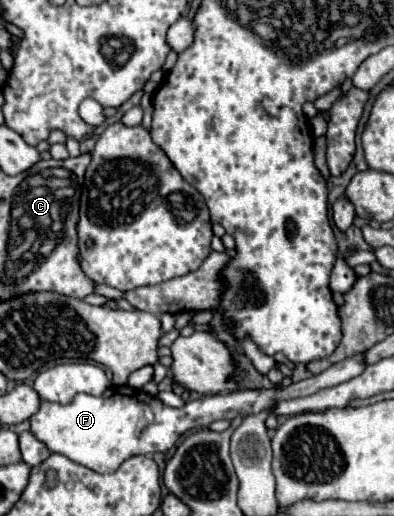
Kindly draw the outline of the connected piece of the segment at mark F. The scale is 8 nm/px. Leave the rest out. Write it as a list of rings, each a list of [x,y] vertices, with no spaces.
[[[353,356],[349,360],[333,364],[317,376],[293,382],[287,388],[273,386],[261,390],[237,390],[229,394],[203,396],[197,400],[189,400],[183,408],[165,406],[157,398],[131,386],[111,386],[103,392],[103,396],[77,394],[69,404],[41,402],[39,412],[31,416],[31,432],[49,448],[49,452],[63,454],[69,460],[95,472],[115,472],[131,456],[167,452],[187,430],[205,428],[209,422],[219,418],[233,420],[237,416],[251,416],[283,400],[311,396],[323,388],[331,388],[351,380],[359,376],[363,370],[365,364],[361,364],[361,356]]]

